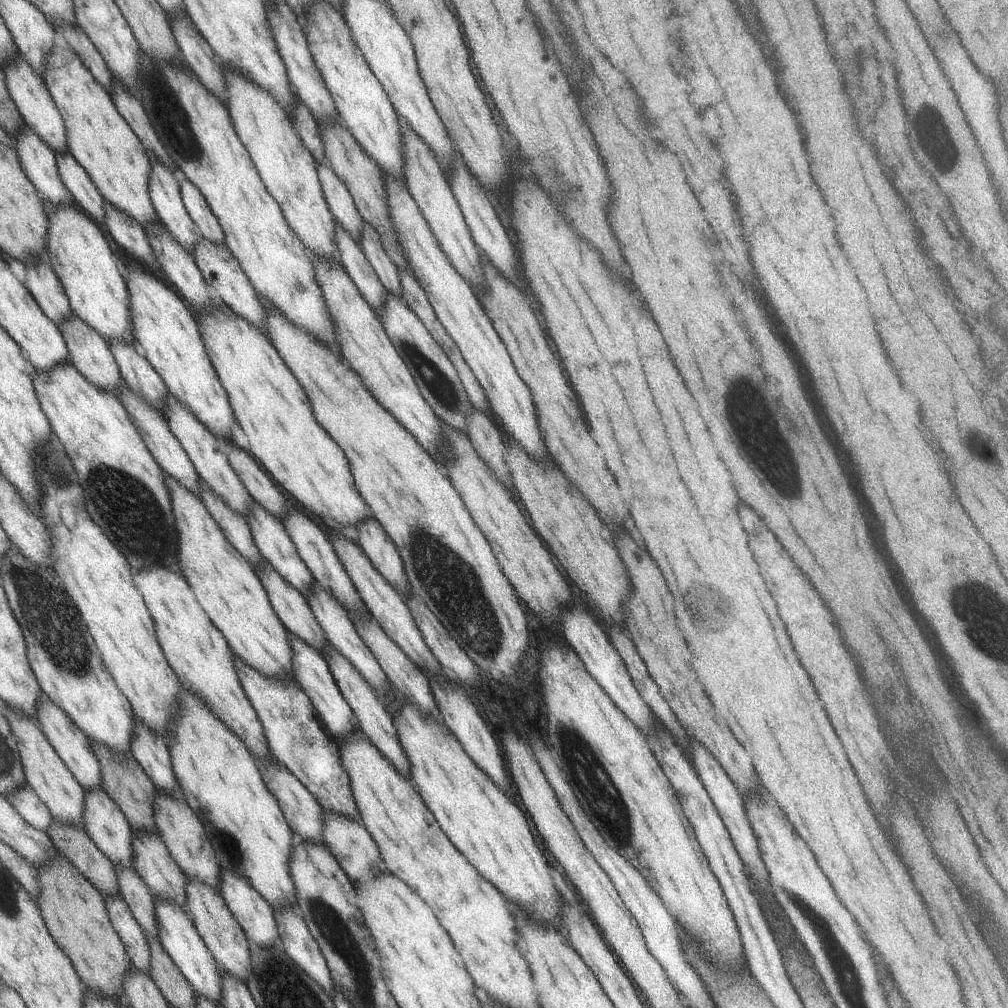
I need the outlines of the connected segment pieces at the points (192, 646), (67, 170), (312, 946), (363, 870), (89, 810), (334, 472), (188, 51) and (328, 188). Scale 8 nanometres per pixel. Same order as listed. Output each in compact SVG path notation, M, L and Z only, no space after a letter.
M156 564L132 569L132 572L134 584L154 620L161 649L184 690L199 694L211 711L243 740L254 758L266 757L276 761L265 743L265 734L256 711L242 688L230 645L198 604L183 575Z
M68 151L55 152L57 171L63 185L72 192L75 202L91 219L97 223L105 219L105 200L100 191L94 186L88 173Z
M296 904L292 907L274 909L279 940L284 952L329 994L333 995L334 986L330 971L319 944L312 936Z
M323 810L322 838L327 849L344 869L352 884L363 876L386 870L378 847L361 821Z
M86 789L81 822L92 842L113 862L114 866L133 868L133 852L131 826L122 814L118 805L103 791L103 789Z
M216 301L213 310L198 315L198 324L208 358L228 394L235 420L248 436L248 452L300 507L320 516L328 526L338 525L355 534L357 522L371 516L369 506L356 488L344 451L318 424L304 389L274 348L269 336L220 301Z
M186 12L170 17L169 23L184 64L226 105L222 64L216 59L212 47Z
M317 163L317 171L328 208L336 224L345 228L359 242L363 224L352 195L330 165Z

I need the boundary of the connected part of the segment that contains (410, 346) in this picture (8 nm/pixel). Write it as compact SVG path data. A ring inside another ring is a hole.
M386 292L386 294L384 306L379 312L386 334L390 337L402 360L405 360L410 374L414 377L424 400L435 412L435 416L444 425L465 432L465 414L472 406L470 406L469 396L459 379L457 370L407 303L391 292Z

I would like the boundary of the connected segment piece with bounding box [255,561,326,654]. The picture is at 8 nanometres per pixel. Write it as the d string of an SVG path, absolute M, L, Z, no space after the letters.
M264 561L255 568L264 590L267 592L274 612L279 615L288 632L305 640L323 654L326 638L317 623L307 598L295 586L281 577L281 574Z

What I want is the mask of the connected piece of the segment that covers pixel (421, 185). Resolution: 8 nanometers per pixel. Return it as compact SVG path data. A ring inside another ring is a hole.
M400 122L401 150L403 151L405 185L430 225L436 240L461 277L471 284L474 292L485 289L479 258L480 252L470 229L451 191L447 176L428 143L404 123Z

